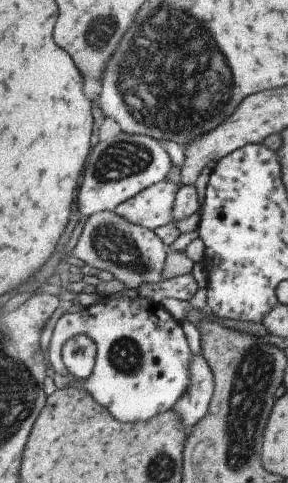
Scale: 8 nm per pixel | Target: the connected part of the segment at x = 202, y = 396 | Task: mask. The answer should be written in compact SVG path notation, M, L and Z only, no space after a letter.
M202 355L189 357L187 372L187 386L172 407L180 416L185 433L204 415L213 390L211 371Z

